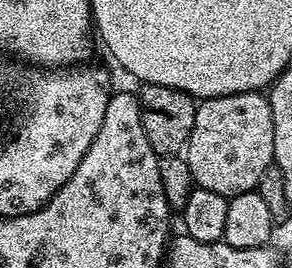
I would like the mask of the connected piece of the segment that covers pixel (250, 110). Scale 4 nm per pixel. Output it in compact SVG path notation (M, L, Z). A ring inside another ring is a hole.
M242 91L232 95L218 95L202 100L196 106L193 117L193 133L185 148L185 158L191 175L195 178L195 187L209 189L209 193L221 193L228 197L256 190L261 181L261 173L273 165L273 113L271 101L259 91Z

